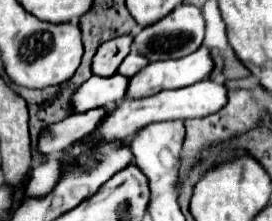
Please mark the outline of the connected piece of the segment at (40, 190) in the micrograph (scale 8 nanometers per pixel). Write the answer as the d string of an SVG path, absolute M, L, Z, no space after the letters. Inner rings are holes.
M51 156L43 164L35 164L25 188L25 196L43 196L59 180L59 156Z

